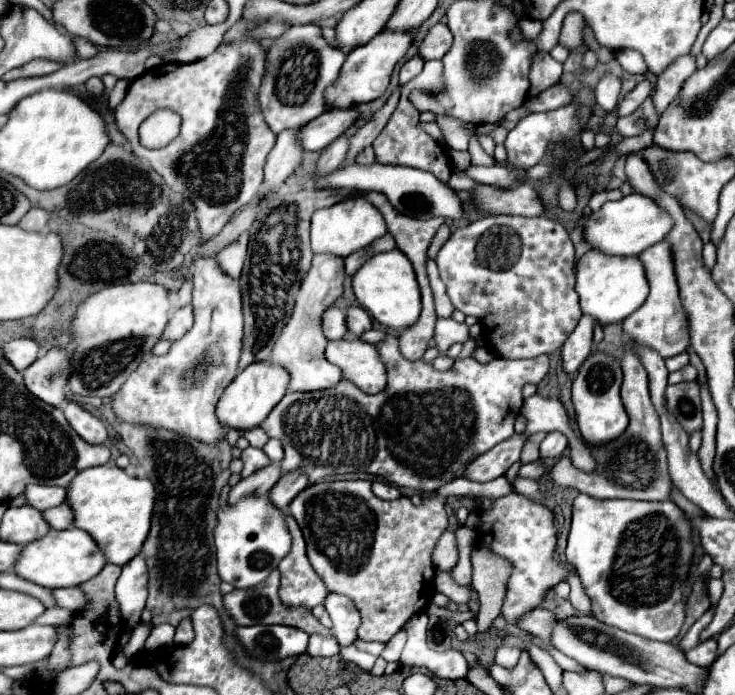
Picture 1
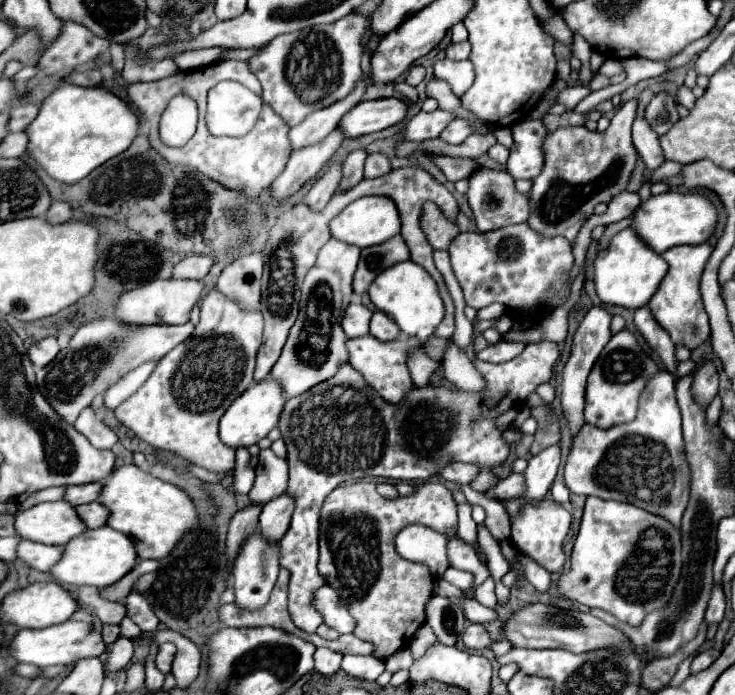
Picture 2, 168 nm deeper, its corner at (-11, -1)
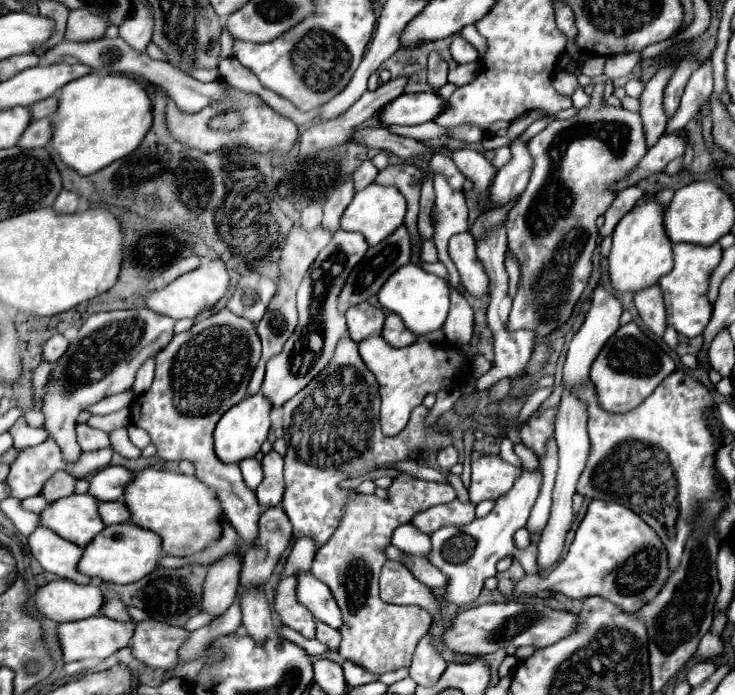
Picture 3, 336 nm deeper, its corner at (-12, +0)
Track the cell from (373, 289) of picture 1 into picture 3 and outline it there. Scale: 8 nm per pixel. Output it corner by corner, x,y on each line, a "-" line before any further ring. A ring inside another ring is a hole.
408,263
390,275
390,279
384,283
384,287
378,293
378,301
384,309
400,315
412,333
424,335
444,325
450,307
450,287
446,279
426,273
414,263

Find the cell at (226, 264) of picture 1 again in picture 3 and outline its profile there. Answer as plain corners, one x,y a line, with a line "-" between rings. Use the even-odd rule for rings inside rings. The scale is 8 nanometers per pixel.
250,271
248,275
242,275
234,295
228,301
228,309
234,315
240,315
252,323
258,323
272,297
276,295
276,283
256,271

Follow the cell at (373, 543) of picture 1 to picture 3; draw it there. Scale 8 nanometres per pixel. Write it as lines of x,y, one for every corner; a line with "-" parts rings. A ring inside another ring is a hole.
396,475
388,493
388,501
382,501
376,495
354,491
338,529
316,553
312,563
312,575
330,587
342,611
342,643
338,653
346,661
352,661
376,675
410,667
416,643
428,633
432,623
428,611
418,605
390,605
380,599
378,577
382,565
386,563
382,547
390,545
394,529
408,523
416,513
456,499
452,485
422,481
410,475

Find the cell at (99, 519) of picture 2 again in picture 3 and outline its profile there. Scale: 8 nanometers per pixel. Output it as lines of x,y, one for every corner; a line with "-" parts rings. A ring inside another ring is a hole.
108,501
108,503
100,503
100,517
106,525
126,523
130,521
130,511
128,507
124,507
122,501

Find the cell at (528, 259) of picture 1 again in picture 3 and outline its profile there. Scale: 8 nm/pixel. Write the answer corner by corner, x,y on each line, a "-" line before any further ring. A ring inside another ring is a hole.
468,231
454,235
450,239
448,253
450,253
450,259
454,261
454,265
458,267
464,289
474,297
486,295
488,293
488,275
486,275
480,259
476,257
476,241
472,239
472,235

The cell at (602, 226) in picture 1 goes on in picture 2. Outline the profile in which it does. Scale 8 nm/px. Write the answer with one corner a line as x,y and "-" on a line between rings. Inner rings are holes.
665,192
651,196
631,214
633,232
657,254
679,246
679,244
701,244
707,242
715,230
717,210
713,204
701,194
681,194
681,192

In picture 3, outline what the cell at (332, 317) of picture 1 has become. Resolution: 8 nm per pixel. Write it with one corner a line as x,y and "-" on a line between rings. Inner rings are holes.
360,303
356,307
350,307
346,313
348,321
348,333
354,341
362,341
370,335
380,335
384,329
384,311
380,307
374,307
370,303

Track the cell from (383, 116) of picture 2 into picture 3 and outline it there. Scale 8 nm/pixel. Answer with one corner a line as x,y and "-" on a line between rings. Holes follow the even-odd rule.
434,91
412,93
412,95
404,93
392,103
388,103
388,107
384,107
378,115
382,123
386,125
392,125
392,123
394,125
420,125
420,123
428,123
436,119
436,115
444,111
444,103
448,101
442,99

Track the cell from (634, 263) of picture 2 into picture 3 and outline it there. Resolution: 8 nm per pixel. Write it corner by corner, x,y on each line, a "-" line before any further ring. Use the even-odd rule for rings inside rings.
656,195
648,197
640,205
636,205
624,219
616,225
612,235
612,251
608,257
610,265
610,281
612,287
620,293
624,291
640,291
644,287
650,287
658,283
658,279
672,271
674,257
672,257
672,241
666,235
664,229
664,213
666,205
662,205

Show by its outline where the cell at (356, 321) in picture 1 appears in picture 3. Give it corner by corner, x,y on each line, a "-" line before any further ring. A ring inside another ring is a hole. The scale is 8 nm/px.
388,315
386,323
384,323
384,331
382,337
392,345
392,347
406,347
412,345
418,337
404,325
404,321
398,315

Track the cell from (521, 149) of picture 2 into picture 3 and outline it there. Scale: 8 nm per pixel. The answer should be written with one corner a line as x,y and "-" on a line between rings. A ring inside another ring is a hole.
514,139
512,145
512,159
508,165
504,165
490,187
490,203
494,207
502,207
506,203
510,203
512,199
516,199
524,187
528,185
530,179
530,171
532,171
532,157
528,153
526,143
522,143
520,139

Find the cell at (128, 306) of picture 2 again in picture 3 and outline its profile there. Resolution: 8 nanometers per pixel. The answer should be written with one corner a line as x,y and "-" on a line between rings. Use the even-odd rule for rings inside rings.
212,259
212,261
202,263
194,271
184,273
182,277
172,281
168,287
150,293
146,299
146,307
160,315
168,315
172,319
194,319
198,313
212,309
226,295
228,285
230,285
230,275
224,261

